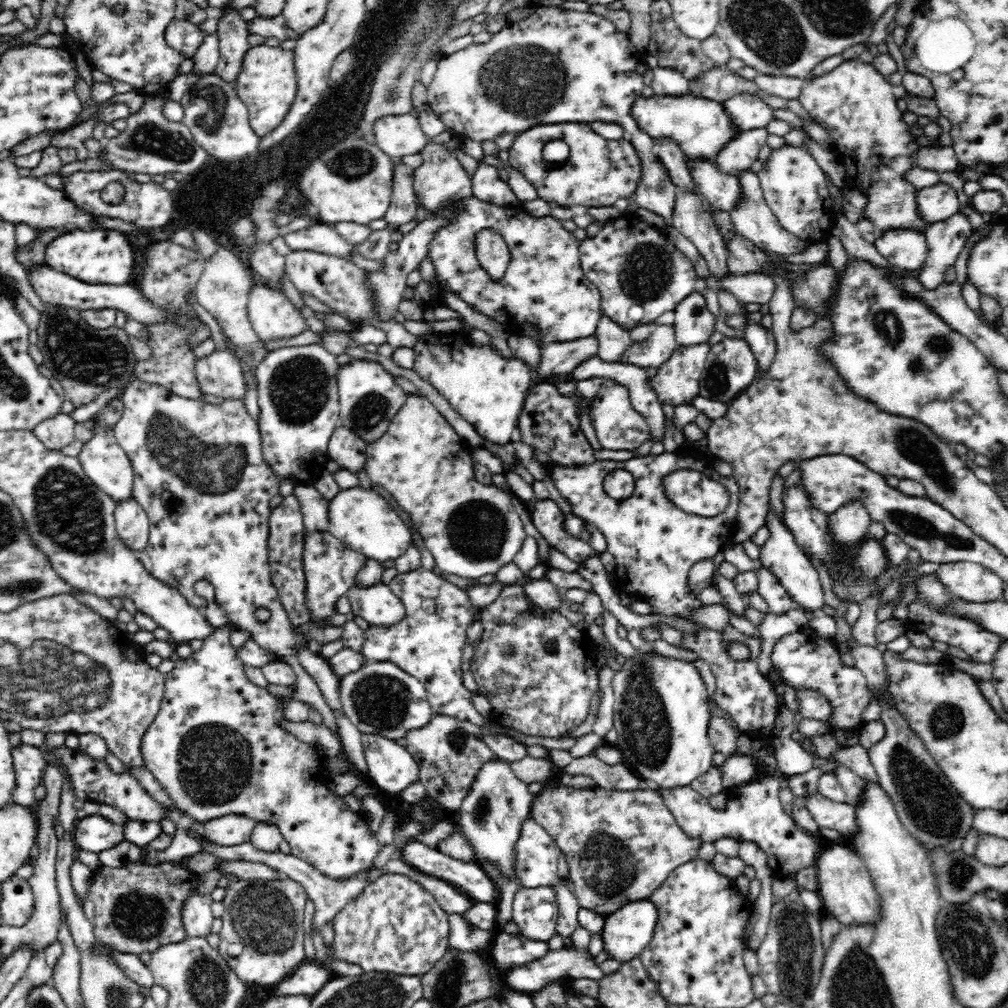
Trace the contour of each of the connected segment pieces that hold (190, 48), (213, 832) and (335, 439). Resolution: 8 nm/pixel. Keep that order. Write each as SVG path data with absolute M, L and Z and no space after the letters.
M176 19L168 24L168 28L164 32L166 42L186 59L192 59L196 56L196 52L202 46L206 35L197 24Z
M226 814L203 822L205 837L219 846L238 846L250 841L257 821L241 814Z
M338 424L330 435L327 453L331 460L358 472L364 469L367 442L361 440L353 431Z

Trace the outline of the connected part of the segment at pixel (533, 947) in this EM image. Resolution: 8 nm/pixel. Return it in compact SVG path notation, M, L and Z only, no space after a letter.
M498 930L489 947L491 960L497 964L501 972L538 960L542 956L546 956L548 951L550 951L548 941L534 940L523 934L511 935Z

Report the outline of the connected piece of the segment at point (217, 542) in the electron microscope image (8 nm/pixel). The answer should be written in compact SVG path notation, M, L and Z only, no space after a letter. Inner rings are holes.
M133 378L127 383L127 387L119 398L123 405L123 413L114 424L114 436L130 459L134 471L132 495L146 511L150 523L148 544L144 547L144 550L139 551L139 558L144 569L158 582L176 589L189 604L198 607L200 610L206 608L208 602L202 596L196 594L194 586L201 580L207 580L214 587L216 603L228 613L230 625L234 629L252 633L252 641L278 658L292 655L295 648L306 646L307 641L302 636L300 628L293 628L289 616L281 604L278 590L272 583L268 554L269 522L270 514L272 514L273 510L272 506L270 506L270 500L279 493L278 484L280 484L280 478L276 475L276 471L272 469L272 465L264 459L264 453L262 453L264 449L262 449L262 439L258 423L246 413L243 400L225 400L222 405L214 405L202 400L190 400L172 393L168 387L164 387L162 384L138 378ZM261 609L268 611L268 620L266 622L261 622L256 616L256 612Z

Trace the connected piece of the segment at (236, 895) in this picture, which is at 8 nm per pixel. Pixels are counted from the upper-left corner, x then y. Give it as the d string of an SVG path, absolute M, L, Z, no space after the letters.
M290 878L278 879L230 879L225 886L224 905L221 916L223 925L219 932L219 945L217 951L225 959L227 965L236 976L248 986L260 984L273 987L286 980L296 972L300 964L306 962L304 955L304 908L308 899L305 888Z

